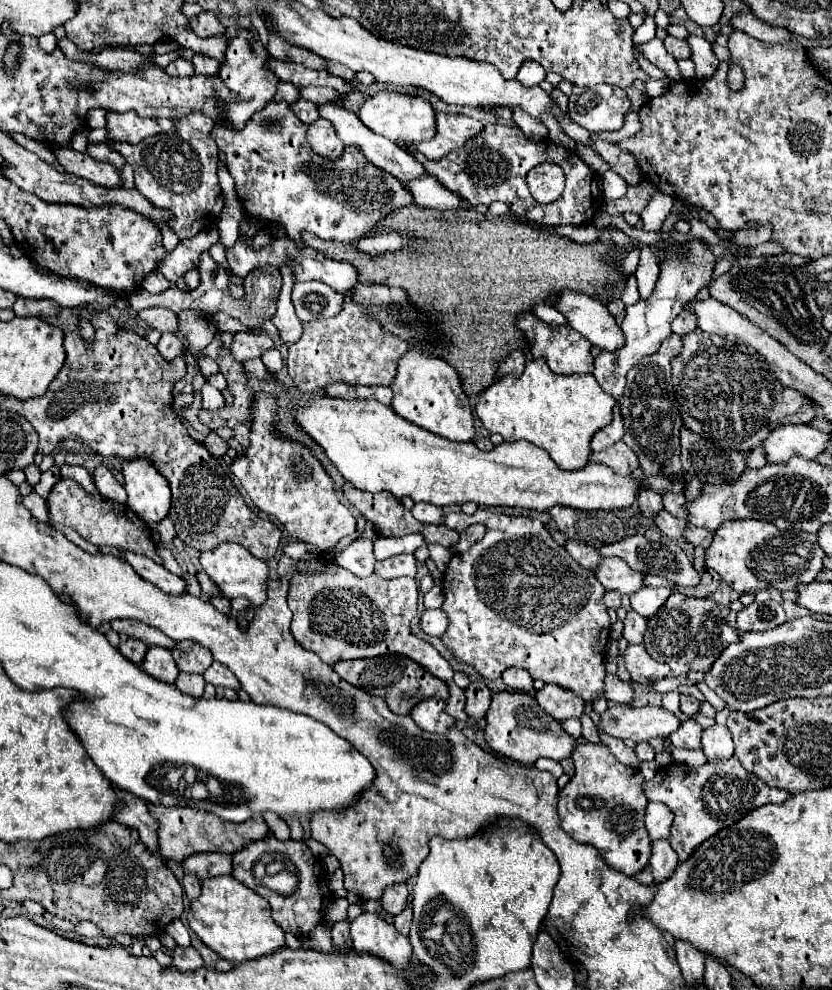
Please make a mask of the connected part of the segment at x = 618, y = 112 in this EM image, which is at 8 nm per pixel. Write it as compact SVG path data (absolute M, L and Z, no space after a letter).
M613 85L573 87L567 107L567 115L591 133L621 129L629 111L631 101L625 89Z

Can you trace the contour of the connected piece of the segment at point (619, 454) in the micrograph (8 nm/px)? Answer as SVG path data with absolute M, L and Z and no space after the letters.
M617 441L611 449L605 449L601 453L591 453L589 461L597 461L597 463L605 463L609 465L615 473L621 475L631 475L635 469L639 469L639 461L637 455L629 449L629 445L625 445L623 441Z

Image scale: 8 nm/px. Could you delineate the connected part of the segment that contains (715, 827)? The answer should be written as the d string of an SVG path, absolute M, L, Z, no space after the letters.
M735 757L723 761L707 761L701 767L671 763L667 767L661 767L651 781L645 781L643 789L649 801L661 801L675 813L671 827L671 847L677 851L681 861L687 859L699 843L703 843L723 827L743 819L753 809L767 803L783 803L789 797L787 791L767 787L759 777L747 773Z

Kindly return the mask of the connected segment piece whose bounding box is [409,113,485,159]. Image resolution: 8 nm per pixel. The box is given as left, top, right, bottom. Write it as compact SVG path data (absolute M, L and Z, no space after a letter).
M437 113L437 135L431 141L409 145L423 153L427 159L441 159L453 149L465 145L465 141L483 133L485 125L477 119L459 113Z

